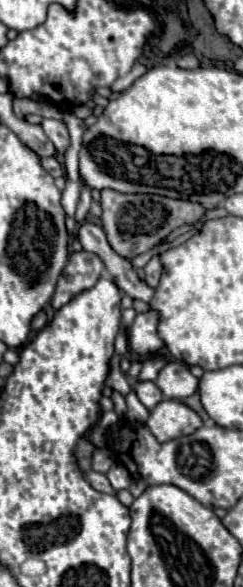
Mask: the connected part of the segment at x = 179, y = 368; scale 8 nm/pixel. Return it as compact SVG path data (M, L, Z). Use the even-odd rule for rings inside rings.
M169 361L159 371L159 377L157 377L155 385L169 399L185 399L185 397L191 397L197 391L199 379L195 375L191 375L191 371L185 363Z

